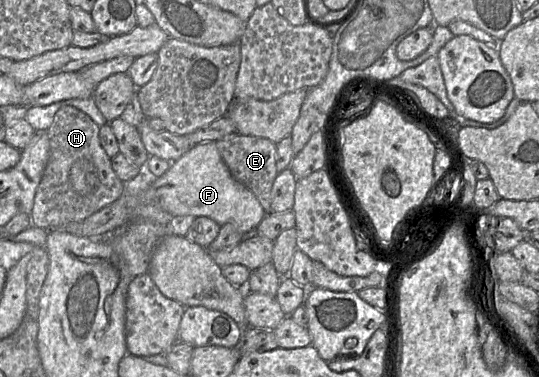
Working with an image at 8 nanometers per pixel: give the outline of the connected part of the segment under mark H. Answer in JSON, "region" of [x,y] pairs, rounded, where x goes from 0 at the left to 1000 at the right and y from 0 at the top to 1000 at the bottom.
{"region":[[[130,279],[115,281],[85,350],[91,363],[91,419],[67,507],[58,562],[59,597],[85,613],[119,610],[128,592],[152,589],[219,531],[228,515],[228,483],[210,454],[206,422],[187,385],[186,337],[156,297]]]}

